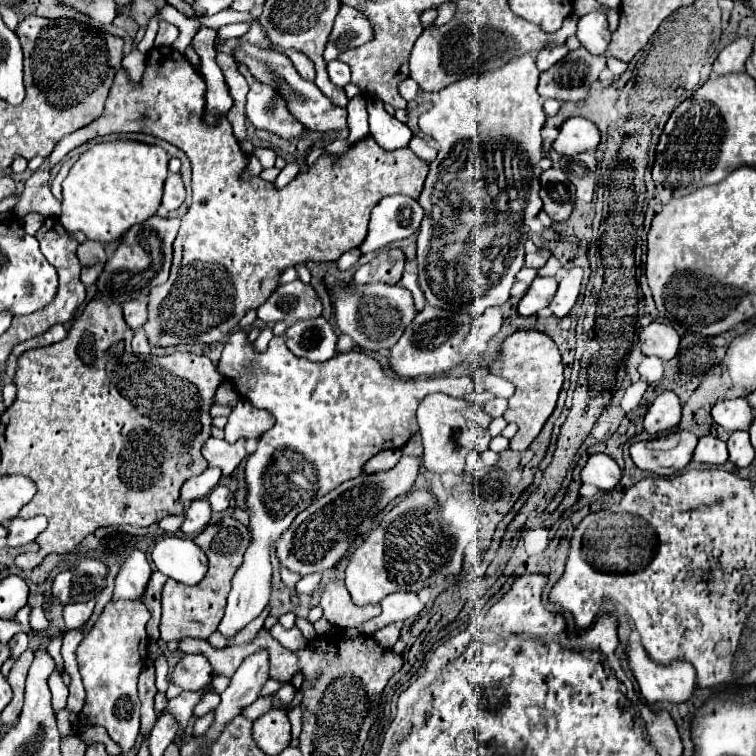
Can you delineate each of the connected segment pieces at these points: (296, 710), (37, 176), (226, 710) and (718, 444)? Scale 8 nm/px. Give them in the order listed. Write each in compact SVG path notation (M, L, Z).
M294 706L290 712L288 712L288 718L290 718L290 724L292 724L292 738L300 736L302 732L302 706Z
M36 170L24 186L24 192L18 198L18 204L14 210L20 210L20 218L38 212L42 216L58 216L60 214L60 202L52 196L48 186L48 170Z
M262 648L242 662L238 672L232 676L230 686L220 694L222 702L216 708L216 720L206 732L208 742L210 738L214 738L214 734L218 734L218 730L222 730L226 722L230 722L230 718L240 714L242 708L250 706L260 696L268 678L270 678L270 658L268 652Z
M702 436L694 450L694 460L704 464L724 464L728 460L728 446L716 436Z

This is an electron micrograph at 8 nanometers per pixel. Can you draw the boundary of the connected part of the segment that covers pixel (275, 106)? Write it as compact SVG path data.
M238 64L238 72L248 80L250 92L248 92L248 104L246 104L246 118L250 124L258 130L268 130L278 134L284 140L298 138L306 134L306 126L290 114L286 100L274 90L272 86L260 82L250 74L246 64Z

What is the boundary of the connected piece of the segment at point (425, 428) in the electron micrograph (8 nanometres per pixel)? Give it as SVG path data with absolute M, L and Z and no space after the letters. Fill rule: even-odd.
M446 394L426 396L418 408L418 424L420 424L420 434L424 440L422 466L432 474L454 472L458 476L464 476L468 452L488 450L488 444L492 440L488 434L490 422L492 418L480 406L474 406L468 400L452 398Z

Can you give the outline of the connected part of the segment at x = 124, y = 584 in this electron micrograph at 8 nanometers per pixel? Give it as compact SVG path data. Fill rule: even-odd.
M134 550L126 562L122 564L122 570L118 572L114 580L114 596L112 600L140 600L144 598L148 580L150 580L152 568L146 560L146 554L140 550Z

